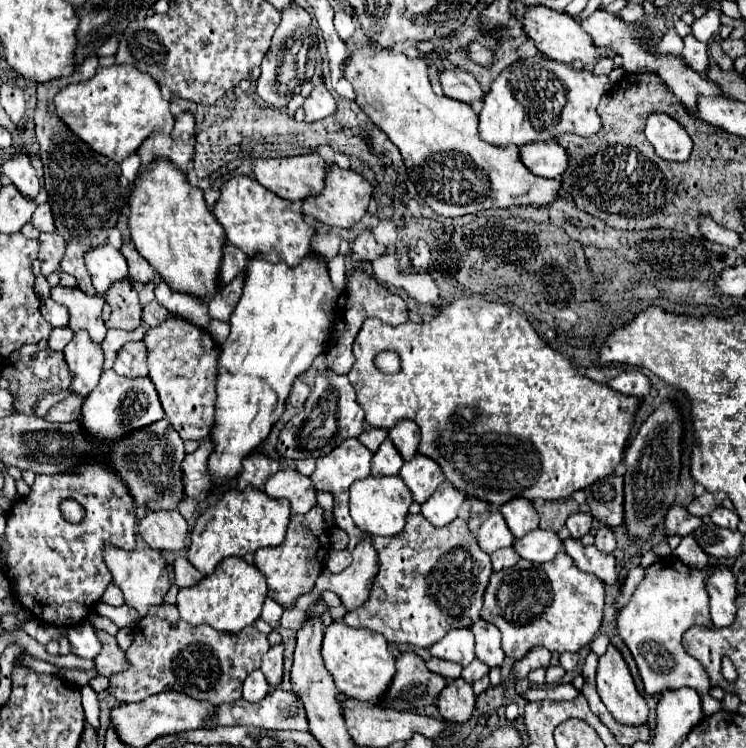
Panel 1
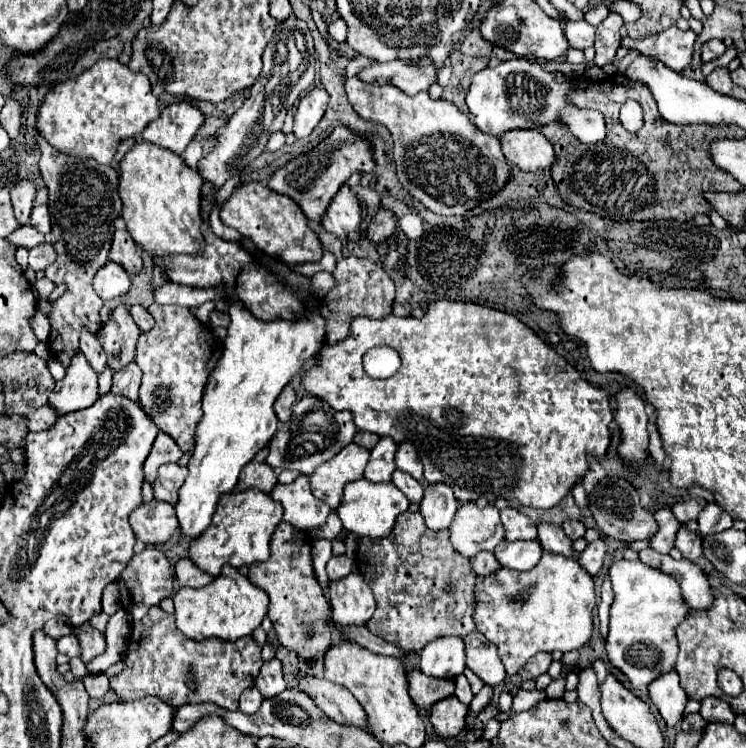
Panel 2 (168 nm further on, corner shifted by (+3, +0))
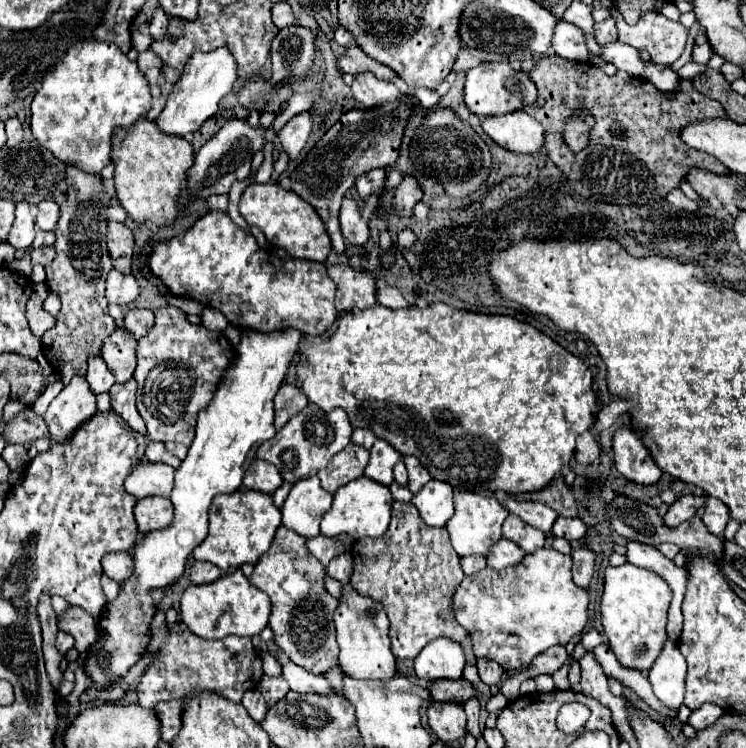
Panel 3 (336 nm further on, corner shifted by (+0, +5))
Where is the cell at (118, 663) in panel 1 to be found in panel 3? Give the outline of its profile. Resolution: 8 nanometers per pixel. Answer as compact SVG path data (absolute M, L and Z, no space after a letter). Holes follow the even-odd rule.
M68 606L68 610L62 616L58 616L58 628L74 636L74 648L78 652L86 652L98 640L96 618L76 606Z

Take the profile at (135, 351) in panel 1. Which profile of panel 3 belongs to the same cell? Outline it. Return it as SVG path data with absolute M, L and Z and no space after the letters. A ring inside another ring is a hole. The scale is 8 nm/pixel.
M134 378L126 384L114 384L110 390L110 404L112 410L134 430L146 434L146 424L136 410L136 382Z

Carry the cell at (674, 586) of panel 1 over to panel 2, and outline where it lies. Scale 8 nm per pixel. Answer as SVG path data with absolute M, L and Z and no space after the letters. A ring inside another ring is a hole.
M615 561L609 567L615 601L609 613L607 655L609 661L627 675L635 689L645 689L653 679L675 669L677 625L689 615L689 605L681 595L677 579L641 561Z

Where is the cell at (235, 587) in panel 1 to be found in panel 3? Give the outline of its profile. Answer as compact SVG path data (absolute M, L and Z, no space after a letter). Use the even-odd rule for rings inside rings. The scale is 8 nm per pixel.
M236 570L234 574L228 574L228 576L212 582L212 584L188 586L182 594L182 600L180 600L180 616L182 616L182 622L200 638L214 638L216 640L216 638L226 638L230 634L234 634L234 636L256 636L268 626L270 598L262 590L252 586L250 580L242 574L242 570Z

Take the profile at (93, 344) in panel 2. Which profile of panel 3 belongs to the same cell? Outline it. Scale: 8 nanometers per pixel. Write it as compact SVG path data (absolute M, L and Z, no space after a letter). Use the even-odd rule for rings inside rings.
M94 356L88 360L88 374L86 374L86 382L90 386L90 390L94 394L102 394L108 392L114 384L114 376L108 370L106 362L100 356Z

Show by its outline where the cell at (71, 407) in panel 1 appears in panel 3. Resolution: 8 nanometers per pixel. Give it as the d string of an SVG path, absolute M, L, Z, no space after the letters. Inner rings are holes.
M32 408L22 410L14 420L6 422L4 426L4 440L6 444L22 444L30 446L34 440L44 438L48 434L48 426L42 418L38 418Z

